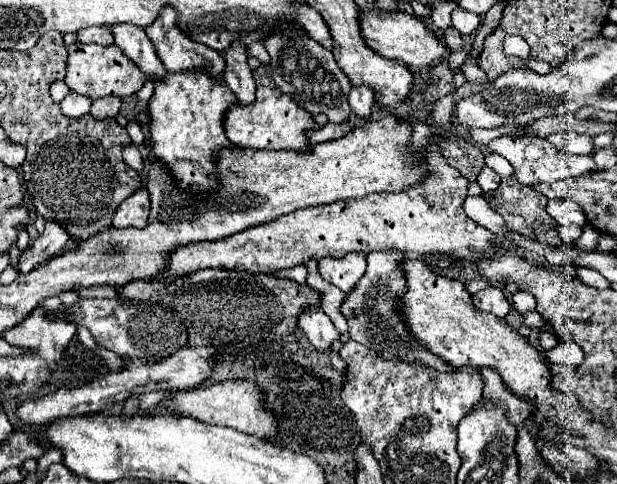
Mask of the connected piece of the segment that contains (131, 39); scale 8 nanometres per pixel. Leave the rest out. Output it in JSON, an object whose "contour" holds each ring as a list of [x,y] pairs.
{"contour":[[[120,24],[120,26],[112,26],[110,28],[114,38],[116,38],[116,46],[154,82],[164,80],[166,78],[166,70],[164,64],[160,64],[160,58],[156,54],[156,48],[152,46],[150,38],[146,36],[146,32],[138,26],[132,24]]]}

